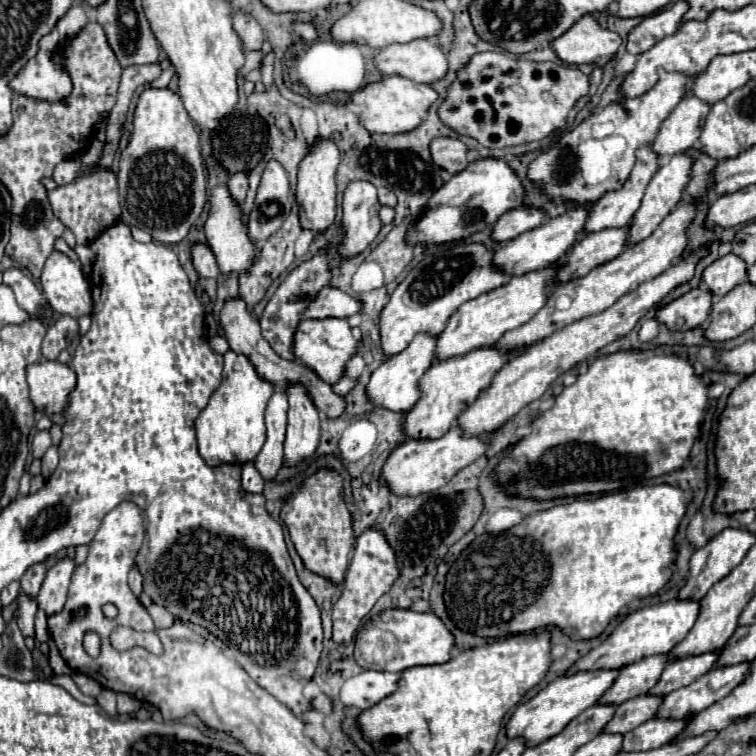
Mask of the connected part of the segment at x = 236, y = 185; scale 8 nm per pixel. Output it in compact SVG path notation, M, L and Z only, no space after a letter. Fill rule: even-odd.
M235 173L235 175L231 175L229 181L227 181L227 185L229 185L231 197L235 197L237 201L243 201L245 195L247 195L247 189L249 189L247 173Z

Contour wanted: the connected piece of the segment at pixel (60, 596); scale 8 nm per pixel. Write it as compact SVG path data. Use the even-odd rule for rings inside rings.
M63 557L47 571L45 581L41 583L41 589L37 593L37 603L47 615L63 609L73 569L75 569L75 559Z

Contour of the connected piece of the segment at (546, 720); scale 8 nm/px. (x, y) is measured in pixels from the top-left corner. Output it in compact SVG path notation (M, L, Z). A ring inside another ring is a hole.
M595 669L595 671L577 671L573 675L557 677L543 691L539 691L533 699L521 703L515 709L515 713L511 715L511 719L507 723L507 735L523 737L527 747L533 747L533 745L561 733L563 727L571 719L575 719L587 707L595 705L603 697L603 693L607 693L607 689L613 685L617 675L619 675L619 669Z

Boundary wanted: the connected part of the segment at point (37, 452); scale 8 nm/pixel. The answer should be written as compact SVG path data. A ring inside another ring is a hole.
M37 431L37 435L33 437L33 457L43 457L43 453L51 447L51 435L49 431Z

